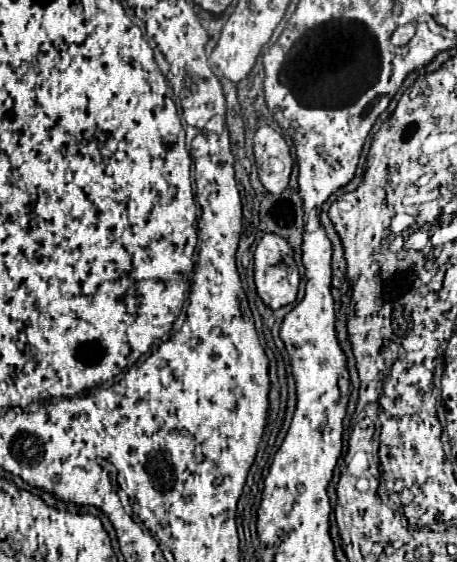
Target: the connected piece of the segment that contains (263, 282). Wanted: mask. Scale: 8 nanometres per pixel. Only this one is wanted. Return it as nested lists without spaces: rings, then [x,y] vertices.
[[[265,234],[261,238],[261,242],[255,250],[255,286],[257,286],[259,298],[271,310],[287,306],[297,298],[299,270],[297,270],[297,264],[293,260],[293,250],[285,238],[281,238],[277,234]]]

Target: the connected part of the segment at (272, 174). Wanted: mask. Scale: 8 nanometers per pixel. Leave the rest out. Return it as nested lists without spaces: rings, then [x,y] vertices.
[[[261,126],[253,136],[253,150],[261,184],[267,192],[279,196],[289,184],[293,166],[285,138],[271,126]]]

